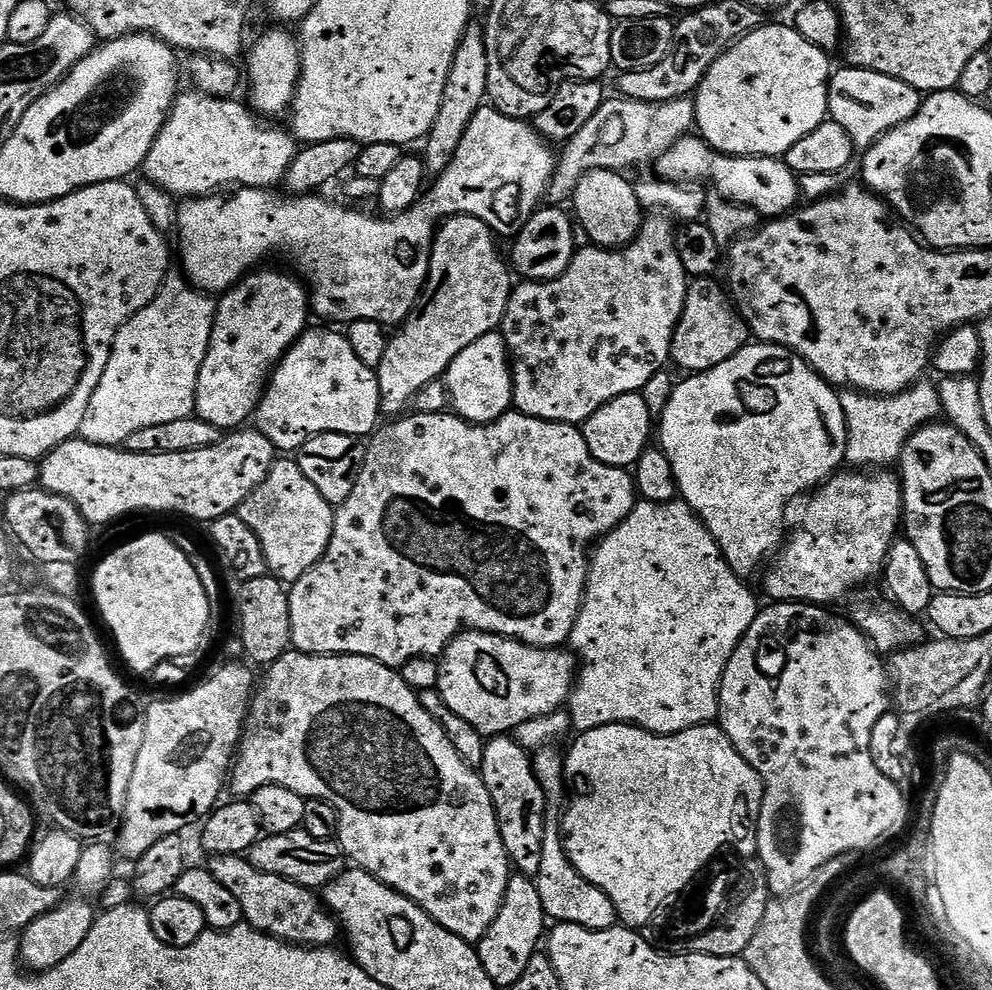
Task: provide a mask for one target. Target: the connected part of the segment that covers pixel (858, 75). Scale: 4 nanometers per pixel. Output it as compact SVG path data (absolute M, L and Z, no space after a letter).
M851 66L844 68L844 70L837 69L829 79L829 119L835 121L836 124L842 126L850 134L852 143L856 145L857 149L867 150L873 142L884 136L894 126L909 121L923 104L923 95L916 88L907 86L906 82L902 82L900 79L890 78L889 75L878 74L877 71L867 71L865 68L854 68Z

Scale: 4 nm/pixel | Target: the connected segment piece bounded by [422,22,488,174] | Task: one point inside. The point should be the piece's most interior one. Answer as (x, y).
(466, 90)

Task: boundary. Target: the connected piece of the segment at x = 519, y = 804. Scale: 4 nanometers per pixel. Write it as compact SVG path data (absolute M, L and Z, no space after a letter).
M511 735L491 737L485 743L482 766L478 771L486 790L490 790L490 798L498 818L498 830L502 834L502 846L506 846L511 867L522 876L539 876L542 870L544 822L550 809L532 768L530 752L513 740Z

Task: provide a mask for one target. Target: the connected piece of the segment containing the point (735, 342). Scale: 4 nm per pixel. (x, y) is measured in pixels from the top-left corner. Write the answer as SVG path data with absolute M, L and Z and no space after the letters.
M695 277L687 288L682 318L672 340L672 356L692 358L693 369L713 368L733 357L750 340L748 324L739 316L730 301L727 289L713 277Z

